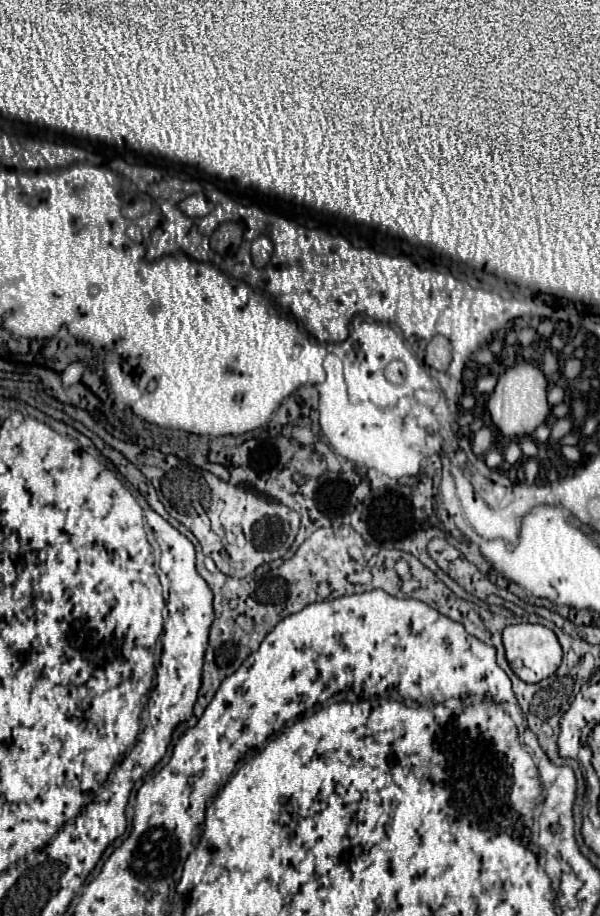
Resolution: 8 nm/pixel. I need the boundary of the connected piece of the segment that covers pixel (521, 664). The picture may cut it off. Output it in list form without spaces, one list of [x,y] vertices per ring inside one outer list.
[[[513,624],[503,630],[503,646],[507,654],[507,662],[511,670],[523,680],[523,682],[541,682],[543,678],[551,676],[559,664],[561,664],[561,646],[557,642],[557,636],[553,630],[541,626],[541,624]]]

